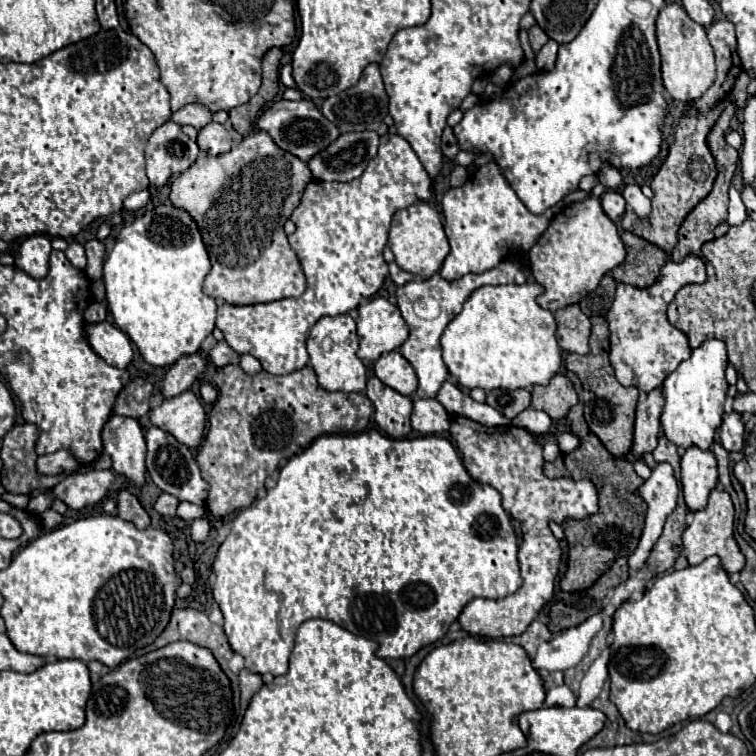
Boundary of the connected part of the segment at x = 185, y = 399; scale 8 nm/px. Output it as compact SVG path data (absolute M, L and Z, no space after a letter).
M184 391L152 409L150 421L192 449L198 447L204 437L206 413L198 397L190 391Z

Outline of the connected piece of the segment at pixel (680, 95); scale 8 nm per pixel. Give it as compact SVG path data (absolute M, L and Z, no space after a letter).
M668 3L656 21L656 37L662 55L662 83L672 99L688 103L698 99L716 77L714 53L706 37L706 29L692 21L678 3Z

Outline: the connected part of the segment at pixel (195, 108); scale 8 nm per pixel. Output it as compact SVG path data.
M184 105L172 115L172 121L178 125L192 125L196 129L202 129L210 123L210 115L210 109L206 109L204 105Z

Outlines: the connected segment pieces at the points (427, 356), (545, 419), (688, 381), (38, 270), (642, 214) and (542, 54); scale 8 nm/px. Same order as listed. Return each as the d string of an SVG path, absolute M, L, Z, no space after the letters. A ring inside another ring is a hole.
M506 257L500 261L498 267L488 269L484 273L468 273L460 279L446 281L440 277L440 273L434 273L430 279L418 279L418 281L408 281L406 285L396 289L396 299L398 299L398 309L402 311L404 321L408 323L410 337L404 341L400 347L400 353L410 361L418 375L418 391L416 397L434 397L440 389L440 385L448 377L448 369L442 361L442 349L440 349L440 335L446 329L446 325L462 311L462 303L468 299L468 295L482 287L482 285L524 285L530 277L530 263L526 257L526 265L518 265L514 257Z
M528 407L518 417L512 419L512 425L522 427L530 433L548 433L548 429L552 425L552 419L544 411L536 411L536 409Z
M708 339L698 349L692 351L690 359L682 361L674 373L670 373L662 383L664 393L664 409L662 409L662 431L668 441L676 447L688 449L690 445L698 445L700 449L710 449L714 443L716 429L722 423L724 401L728 383L724 371L728 367L726 345L720 339Z
M44 235L28 237L16 255L16 267L20 267L26 275L34 279L42 279L48 273L48 255L50 255L50 239Z
M636 183L624 185L624 187L622 187L622 197L626 199L628 207L642 219L642 225L648 227L646 217L648 217L648 213L650 213L650 199L640 191L640 187L638 187Z
M550 39L550 41L538 51L538 55L536 55L538 71L550 71L550 69L554 69L556 57L558 57L558 43Z

